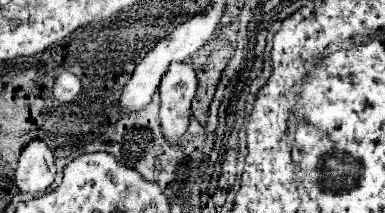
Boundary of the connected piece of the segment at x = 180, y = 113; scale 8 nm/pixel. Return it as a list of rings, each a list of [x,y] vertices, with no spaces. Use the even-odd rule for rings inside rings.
[[[172,62],[160,82],[160,120],[166,142],[176,144],[180,136],[188,130],[190,122],[190,102],[196,94],[198,78],[190,64]]]

